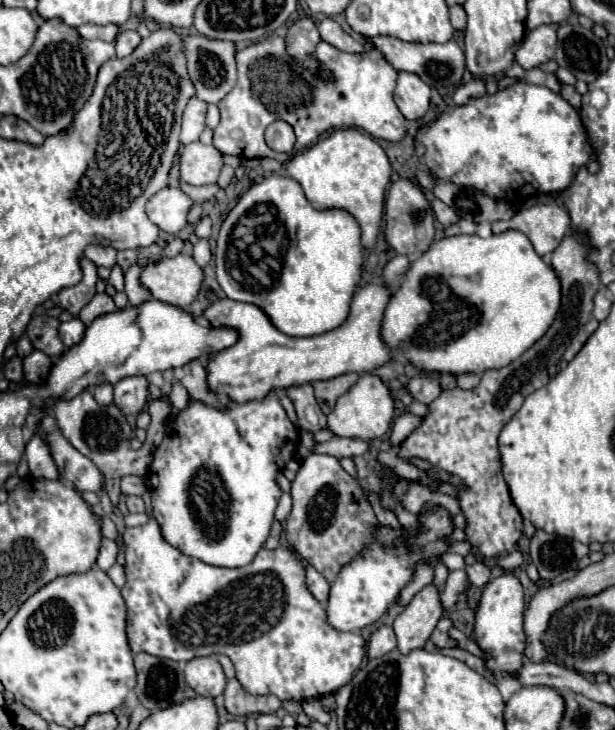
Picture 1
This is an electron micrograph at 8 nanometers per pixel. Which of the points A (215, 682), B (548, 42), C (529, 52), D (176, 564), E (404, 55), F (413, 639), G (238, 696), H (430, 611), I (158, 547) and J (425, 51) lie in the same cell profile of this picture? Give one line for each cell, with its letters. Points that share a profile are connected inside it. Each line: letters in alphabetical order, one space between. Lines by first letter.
A
B C
D I
E J
F H
G

